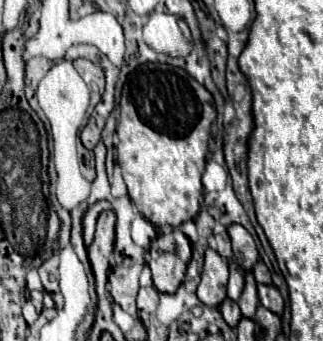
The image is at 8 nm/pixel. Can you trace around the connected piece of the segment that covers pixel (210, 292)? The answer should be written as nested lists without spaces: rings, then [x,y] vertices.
[[[205,251],[205,267],[201,273],[201,283],[197,287],[197,297],[211,307],[219,307],[219,303],[227,297],[225,287],[229,279],[229,261],[223,259],[217,251]]]

